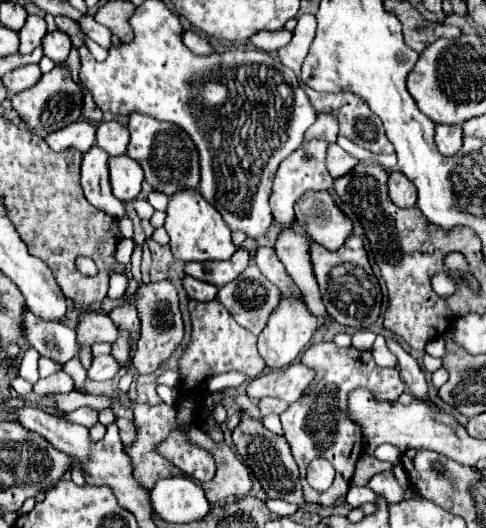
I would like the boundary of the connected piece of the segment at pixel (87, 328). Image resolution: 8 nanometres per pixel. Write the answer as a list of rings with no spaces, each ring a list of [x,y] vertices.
[[[96,312],[82,314],[76,332],[78,332],[78,342],[82,346],[80,360],[82,360],[82,366],[86,370],[90,368],[90,362],[92,362],[90,346],[96,342],[114,344],[118,340],[118,334],[120,334],[118,326],[108,318],[108,314],[96,314]]]

